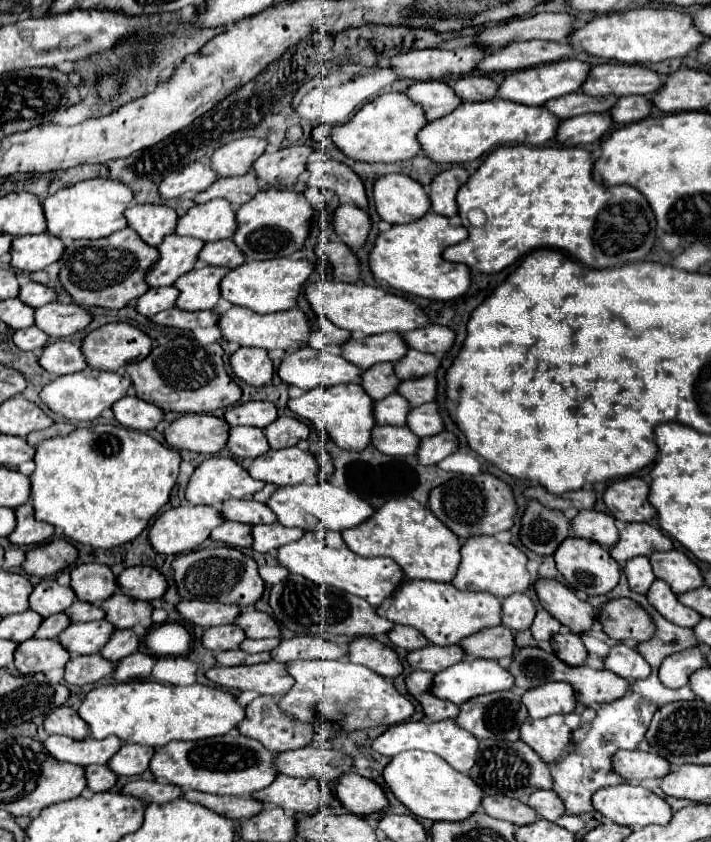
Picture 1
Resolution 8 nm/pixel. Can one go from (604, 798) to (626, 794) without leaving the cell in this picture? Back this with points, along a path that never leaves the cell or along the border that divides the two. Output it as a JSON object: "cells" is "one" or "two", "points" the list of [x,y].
{"cells":"one","points":[[615,796]]}

